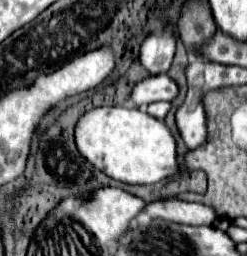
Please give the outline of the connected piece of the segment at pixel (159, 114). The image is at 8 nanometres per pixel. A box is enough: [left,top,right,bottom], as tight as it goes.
[147,101,171,119]

